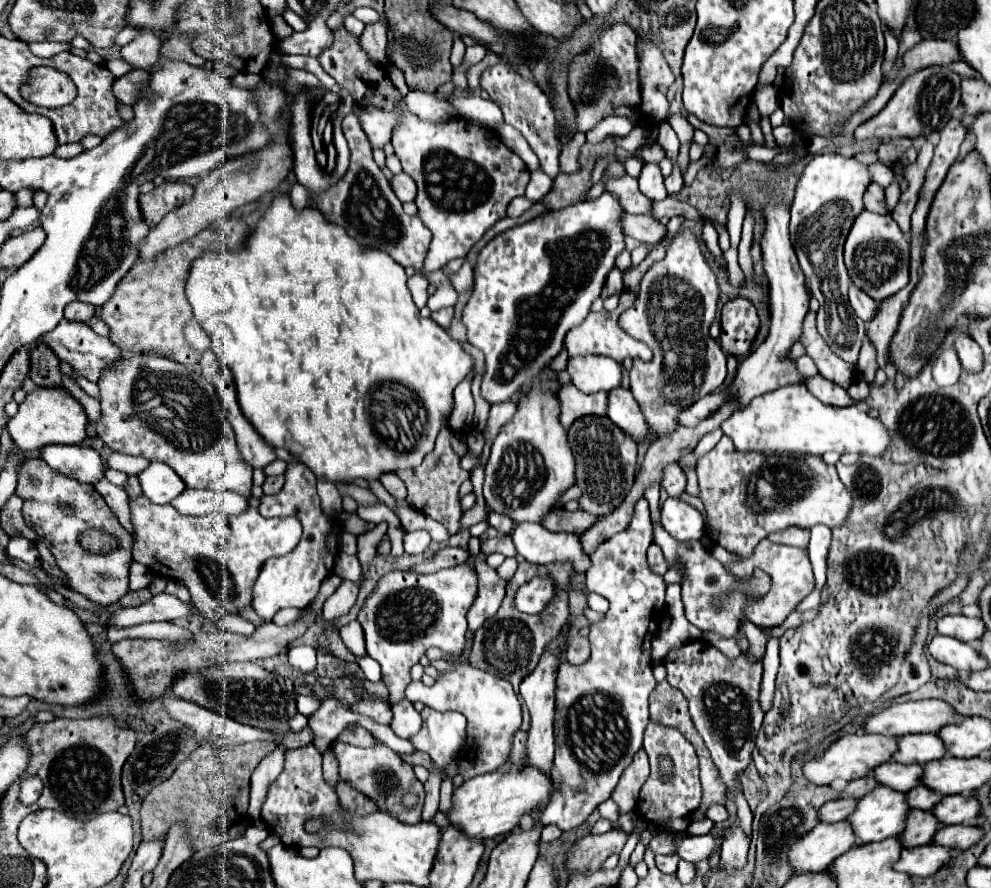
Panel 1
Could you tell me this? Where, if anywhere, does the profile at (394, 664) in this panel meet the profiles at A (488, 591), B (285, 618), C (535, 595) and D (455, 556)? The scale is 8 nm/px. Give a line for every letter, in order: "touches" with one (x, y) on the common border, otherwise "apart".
A: touches (473, 601)
B: apart
C: apart
D: touches (436, 570)

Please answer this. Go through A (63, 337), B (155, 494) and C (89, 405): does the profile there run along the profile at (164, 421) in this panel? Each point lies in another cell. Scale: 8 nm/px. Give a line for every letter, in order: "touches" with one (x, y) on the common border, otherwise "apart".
A: touches (107, 365)
B: touches (173, 470)
C: touches (100, 411)

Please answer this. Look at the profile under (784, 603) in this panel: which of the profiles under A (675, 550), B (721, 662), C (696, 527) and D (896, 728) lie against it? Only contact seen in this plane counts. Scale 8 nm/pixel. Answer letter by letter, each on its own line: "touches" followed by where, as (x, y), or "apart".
A: touches (732, 573)
B: apart
C: apart
D: apart

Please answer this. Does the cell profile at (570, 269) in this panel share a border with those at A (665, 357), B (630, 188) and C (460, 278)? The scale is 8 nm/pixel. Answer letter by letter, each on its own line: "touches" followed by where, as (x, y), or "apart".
A: apart
B: touches (617, 199)
C: touches (474, 280)

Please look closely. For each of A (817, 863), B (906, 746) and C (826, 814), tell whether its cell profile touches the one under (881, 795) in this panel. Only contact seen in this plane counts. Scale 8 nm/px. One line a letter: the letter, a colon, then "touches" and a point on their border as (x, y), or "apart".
A: touches (852, 831)
B: apart
C: touches (852, 810)

